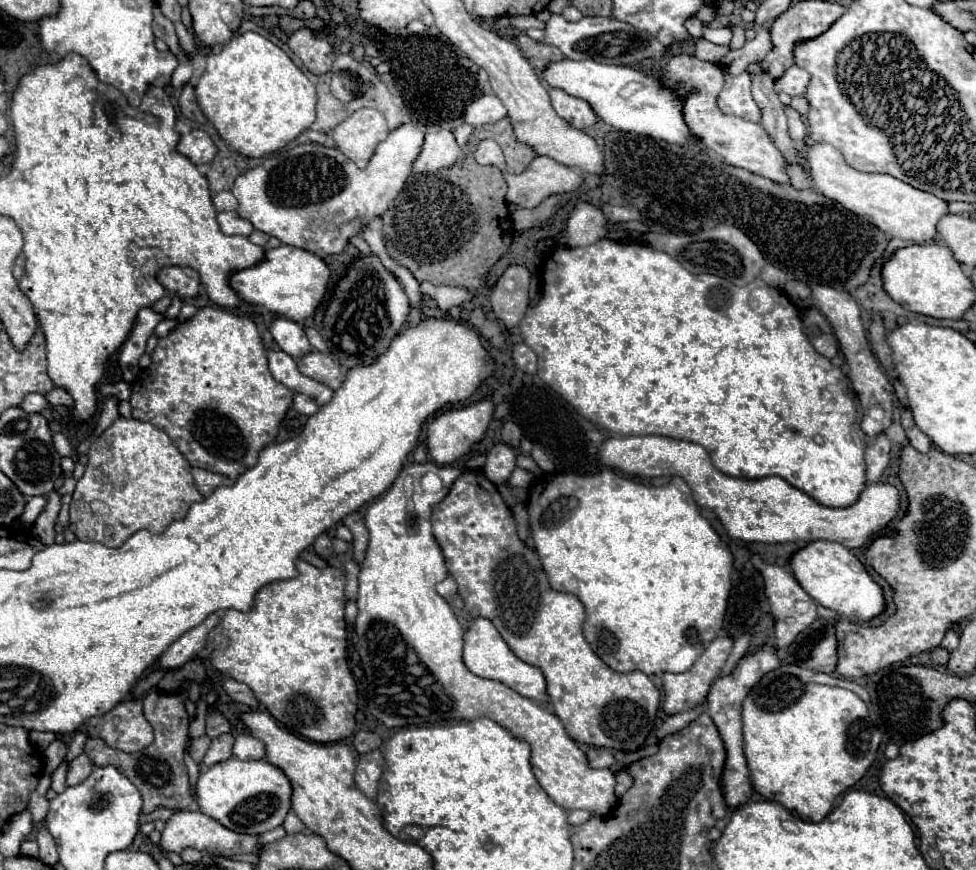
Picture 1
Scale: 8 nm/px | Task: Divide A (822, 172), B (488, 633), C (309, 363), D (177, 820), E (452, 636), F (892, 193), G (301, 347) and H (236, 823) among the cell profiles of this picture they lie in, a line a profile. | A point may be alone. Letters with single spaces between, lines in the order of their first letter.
A F
B
C
D
E
G
H

